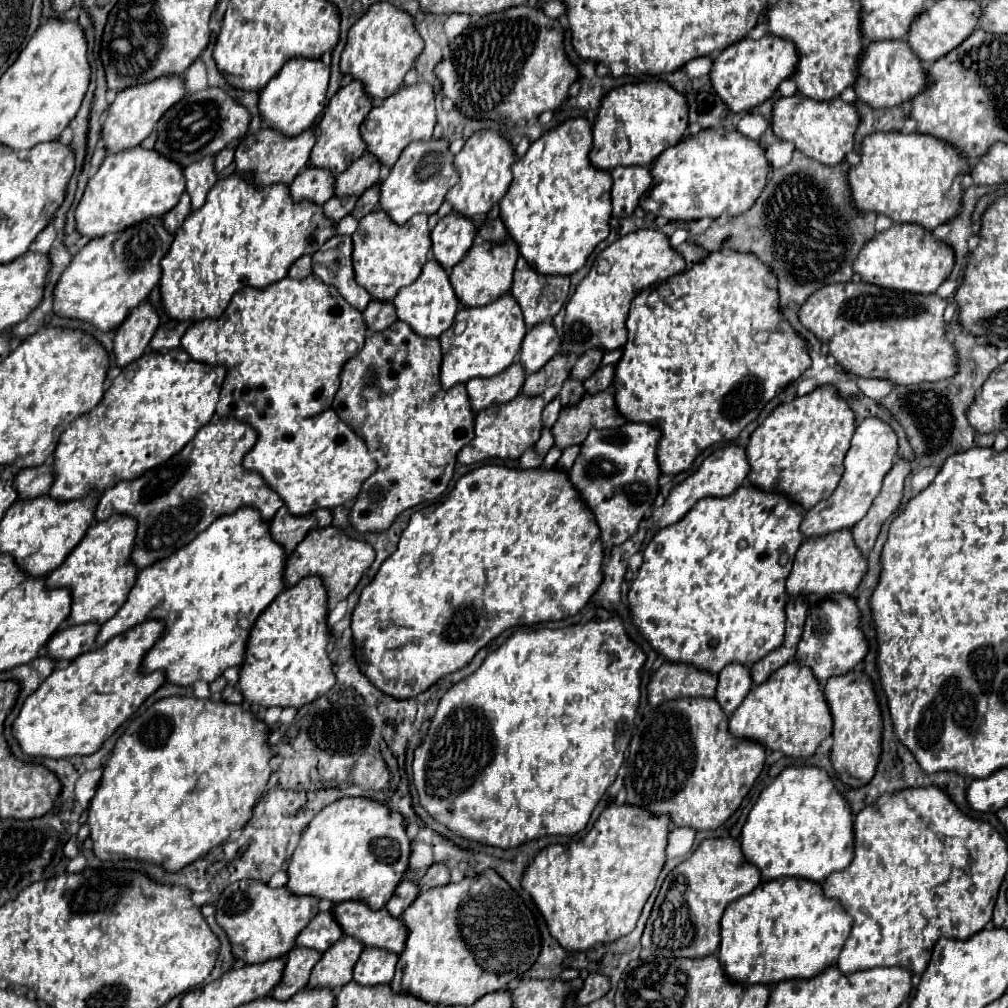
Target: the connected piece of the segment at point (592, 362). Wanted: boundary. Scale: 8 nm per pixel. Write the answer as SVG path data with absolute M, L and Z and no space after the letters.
M590 350L590 352L586 352L586 354L584 354L582 358L578 358L576 364L572 366L570 378L572 378L572 380L578 380L578 382L584 382L586 378L590 378L590 376L596 372L600 360L602 360L602 350Z

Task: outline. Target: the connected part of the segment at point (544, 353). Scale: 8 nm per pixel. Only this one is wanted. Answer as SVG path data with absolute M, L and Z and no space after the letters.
M540 322L530 328L522 340L520 348L520 364L524 366L526 374L538 372L560 348L558 334L552 322Z

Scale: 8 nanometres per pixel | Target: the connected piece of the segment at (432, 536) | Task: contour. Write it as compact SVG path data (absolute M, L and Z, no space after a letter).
M480 466L468 474L464 474L454 490L442 498L438 504L422 508L412 514L406 530L402 532L402 538L398 542L398 550L388 556L380 570L376 572L374 580L362 590L358 606L352 612L352 640L354 646L360 646L360 658L358 666L360 672L384 694L402 700L402 698L412 698L428 690L436 680L442 676L464 668L474 654L484 648L490 640L494 640L500 632L512 628L512 626L534 626L540 622L550 622L550 620L562 620L568 616L574 616L580 608L588 604L592 594L596 592L598 584L602 582L602 544L600 544L600 530L594 522L594 516L590 514L588 506L576 496L578 492L572 488L568 482L568 476L564 472L556 470L518 470L518 468L506 468L506 466Z

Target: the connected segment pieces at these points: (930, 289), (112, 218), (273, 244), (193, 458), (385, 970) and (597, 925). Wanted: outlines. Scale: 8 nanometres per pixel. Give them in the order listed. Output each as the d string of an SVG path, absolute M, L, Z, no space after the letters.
M892 224L888 230L876 234L862 248L854 260L854 272L868 284L880 288L914 292L914 294L934 294L936 288L952 272L954 254L952 248L944 242L938 242L930 236L928 230L914 224Z
M136 146L118 154L108 154L100 170L88 180L84 196L76 208L76 230L88 238L102 238L142 220L162 218L178 204L184 188L186 180L182 168L154 150Z
M232 174L214 184L208 192L206 204L190 212L184 224L176 230L174 242L168 254L162 258L162 278L160 278L160 294L164 312L172 320L190 320L198 322L204 318L218 320L232 296L242 288L266 288L266 284L274 284L286 278L288 268L302 254L314 254L326 240L334 236L334 222L324 218L322 206L310 202L292 202L288 186L272 184L266 188L256 188L250 178L242 178Z
M234 418L206 424L198 434L168 462L144 472L132 482L118 482L106 490L96 506L96 522L114 514L130 516L138 522L132 562L142 570L190 544L216 518L234 514L238 508L256 508L264 522L284 506L280 496L272 492L264 480L242 468L244 454L256 444L256 432Z
M366 948L356 966L354 966L354 982L362 986L376 986L376 984L388 984L394 976L398 956L380 948Z
M610 804L582 840L568 846L548 846L536 854L534 862L522 876L522 888L530 894L538 912L546 920L550 936L558 940L562 948L566 948L568 952L586 952L596 944L610 944L634 930L636 920L664 866L668 826L668 816L652 816L628 804Z

